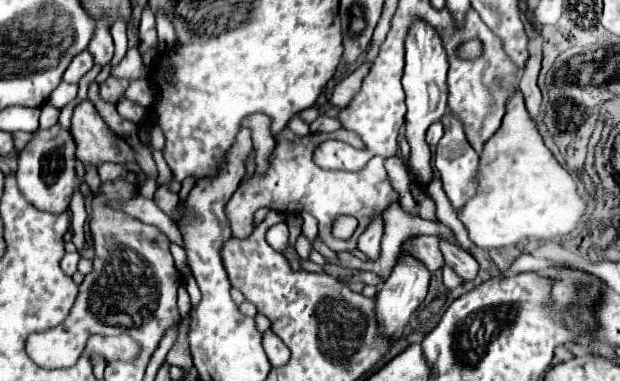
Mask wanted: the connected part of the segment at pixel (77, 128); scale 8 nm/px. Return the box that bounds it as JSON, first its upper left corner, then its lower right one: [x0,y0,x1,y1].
[70,99,134,167]

